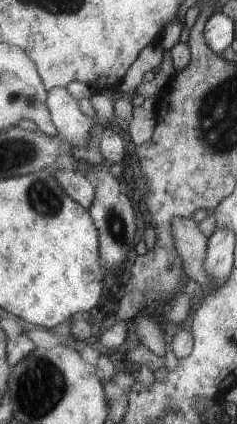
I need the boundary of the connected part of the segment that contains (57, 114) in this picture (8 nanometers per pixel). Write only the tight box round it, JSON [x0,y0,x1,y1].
[46,86,94,148]

